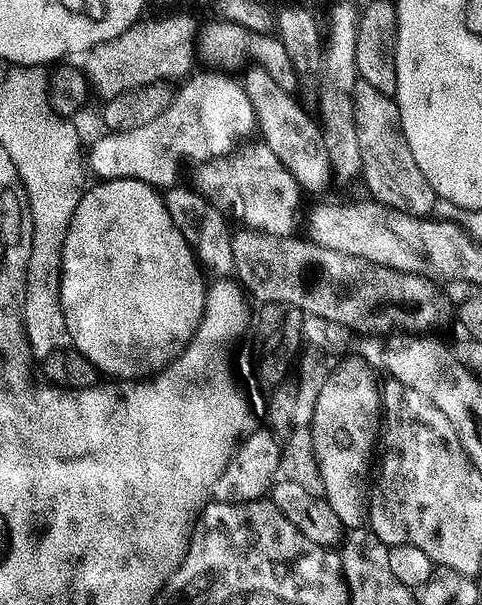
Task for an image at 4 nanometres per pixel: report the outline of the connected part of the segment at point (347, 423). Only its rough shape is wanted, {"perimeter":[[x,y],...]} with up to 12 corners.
{"perimeter":[[363,359],[327,373],[309,424],[323,498],[368,522],[380,380]]}

